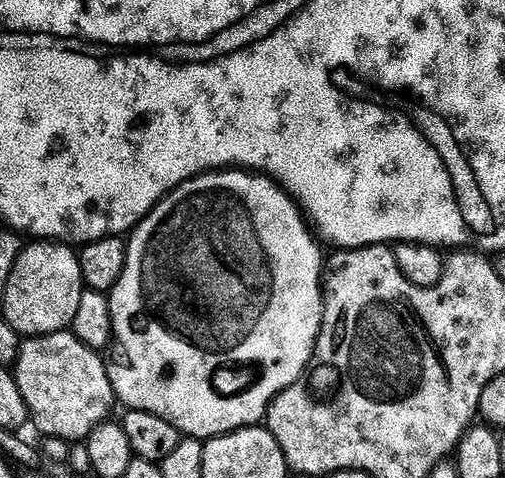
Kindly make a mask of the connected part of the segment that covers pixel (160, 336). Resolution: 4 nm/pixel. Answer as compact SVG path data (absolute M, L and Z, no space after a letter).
M241 169L208 171L181 183L175 191L169 191L134 228L126 245L126 264L120 281L109 292L112 309L114 338L112 352L122 363L110 367L112 389L119 404L132 411L152 413L164 417L171 425L191 439L209 441L220 435L239 431L241 427L261 424L270 403L284 389L299 382L305 376L310 360L314 358L314 346L322 328L322 285L324 282L324 254L315 232L301 207L294 198L283 191L266 175Z

